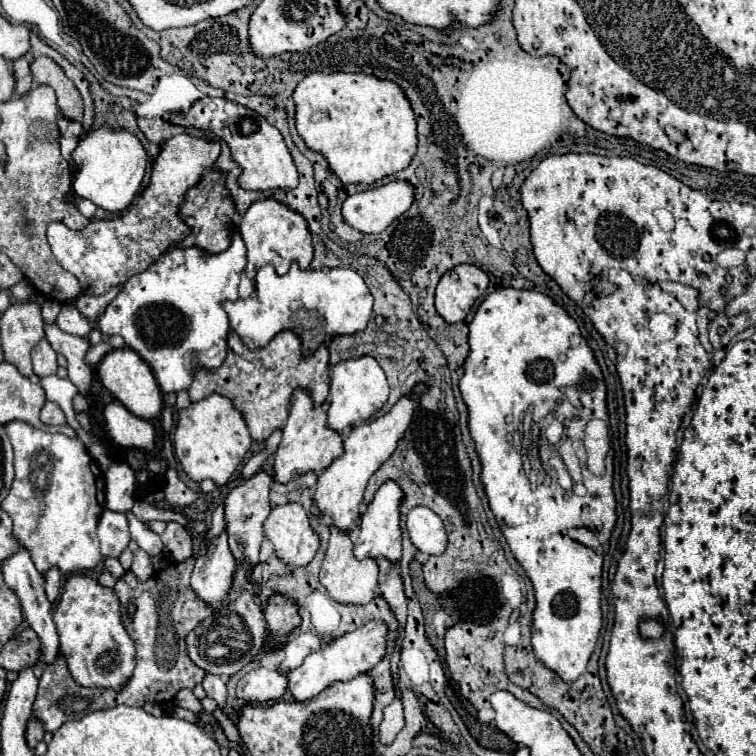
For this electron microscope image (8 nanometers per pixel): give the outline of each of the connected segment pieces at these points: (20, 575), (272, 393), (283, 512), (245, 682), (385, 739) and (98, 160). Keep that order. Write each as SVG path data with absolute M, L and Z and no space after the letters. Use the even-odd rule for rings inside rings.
M25 549L9 555L5 561L1 561L1 571L3 571L3 581L9 585L9 589L15 591L15 595L19 597L21 601L21 607L23 607L23 615L27 619L27 623L31 625L31 629L39 635L41 639L41 661L45 663L53 663L59 655L59 637L57 637L57 631L55 631L55 623L53 623L53 607L51 603L47 601L47 595L45 595L45 581L41 577L41 573L35 569L29 553Z
M231 331L227 343L229 343L229 355L225 363L213 371L197 369L193 383L189 387L189 397L191 401L201 401L209 397L211 393L229 397L235 409L243 415L247 429L251 433L251 439L255 443L265 443L267 437L275 429L283 429L287 413L289 413L291 393L295 389L307 389L315 405L321 405L327 399L329 395L329 351L325 345L321 345L313 355L303 355L301 341L291 331L277 333L267 347L255 349L255 351L247 349L235 331ZM247 353L249 353L247 363L251 363L251 369L243 371L237 365L241 365L239 359L245 359Z
M299 503L273 507L265 521L265 537L273 543L277 557L295 567L311 563L319 549L319 537L313 533Z
M259 667L255 671L249 671L239 683L237 683L237 697L245 703L259 703L259 701L275 701L281 699L281 695L287 689L287 677L281 675L277 669L269 671L265 667Z
M401 703L387 705L383 709L383 721L379 725L379 741L383 745L389 745L403 727L405 727L405 719L403 719L403 707L401 707Z
M103 125L97 131L89 131L79 141L77 149L73 151L73 161L77 169L73 173L71 187L75 189L75 193L109 213L119 213L131 205L141 187L147 153L135 135Z

